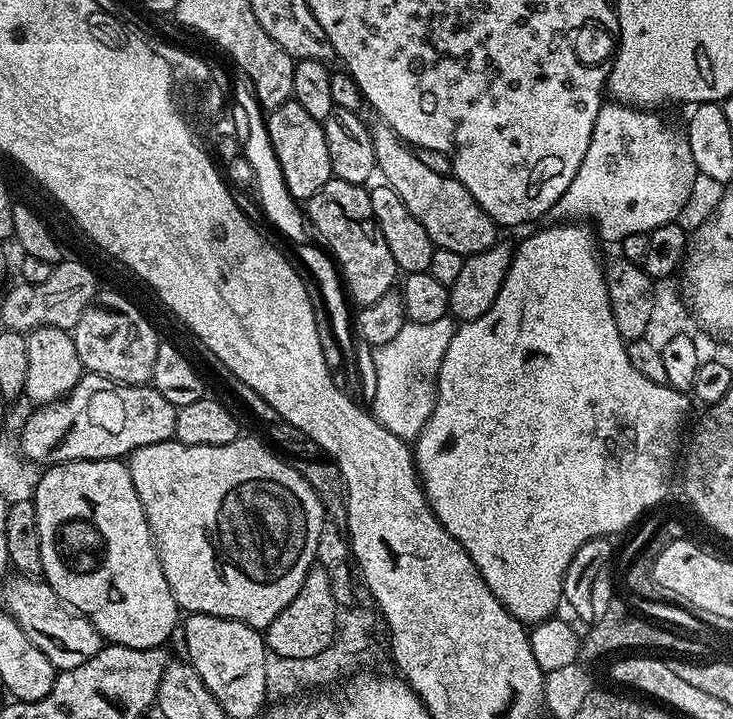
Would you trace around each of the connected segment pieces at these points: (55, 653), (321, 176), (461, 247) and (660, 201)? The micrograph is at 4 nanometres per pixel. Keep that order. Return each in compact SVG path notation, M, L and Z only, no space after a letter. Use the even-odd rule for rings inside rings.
M19 574L9 575L8 578L9 580L4 584L3 611L9 612L15 618L18 626L26 634L26 638L30 638L30 642L34 642L34 646L38 646L38 650L42 650L42 654L46 654L46 658L50 658L53 666L58 670L82 666L82 662L90 662L90 658L94 658L94 654L98 654L98 650L102 646L100 631L79 610L70 606L70 602L60 599L60 595L47 582L35 576Z
M295 98L267 113L266 121L270 144L277 155L278 165L282 168L286 189L297 202L306 202L314 194L318 194L318 190L322 190L328 180L333 179L323 123L312 118L309 111Z
M399 138L393 139L393 141L393 144L383 144L382 139L374 139L376 172L380 176L379 179L388 184L390 190L394 190L394 194L398 194L398 198L402 198L406 210L410 210L410 214L414 214L414 218L418 218L418 222L422 222L426 234L430 234L435 247L454 250L463 256L473 256L486 250L491 244L497 243L498 226L486 214L486 210L482 210L482 206L478 206L478 202L472 197L470 190L466 190L466 186L462 186L460 180L453 175L443 176L437 171L430 170L425 163L421 163L421 159L416 156L415 151L406 146L405 141Z
M601 103L598 118L594 118L590 146L586 146L586 158L582 158L578 174L574 174L570 186L566 186L566 194L562 194L562 198L558 198L552 207L550 216L553 221L591 222L595 235L601 241L619 242L635 232L653 232L658 226L671 224L679 217L676 215L683 210L692 192L692 183L698 180L698 173L695 167L686 163L685 145L676 144L671 130L656 115L655 111L633 108L631 104Z

